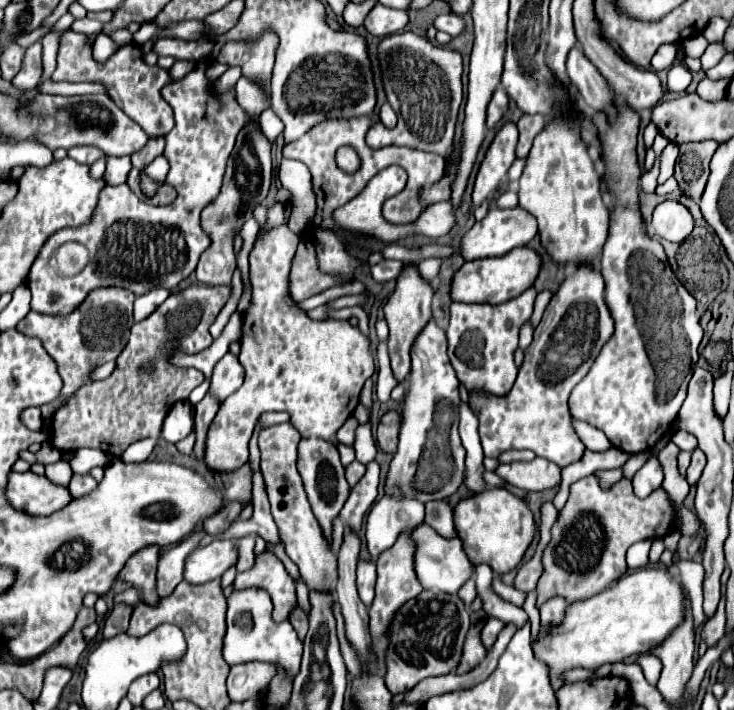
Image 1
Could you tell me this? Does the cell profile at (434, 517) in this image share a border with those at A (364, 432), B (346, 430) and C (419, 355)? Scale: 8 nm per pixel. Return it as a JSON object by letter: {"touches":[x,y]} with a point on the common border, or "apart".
{"A":"apart","B":"apart","C":{"touches":[434,500]}}

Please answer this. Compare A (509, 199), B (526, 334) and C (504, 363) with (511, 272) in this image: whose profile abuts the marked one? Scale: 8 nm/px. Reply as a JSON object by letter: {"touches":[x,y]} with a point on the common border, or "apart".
{"A":"apart","B":"apart","C":{"touches":[491,303]}}

